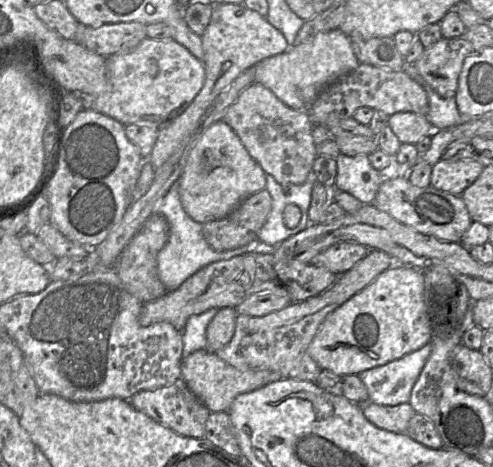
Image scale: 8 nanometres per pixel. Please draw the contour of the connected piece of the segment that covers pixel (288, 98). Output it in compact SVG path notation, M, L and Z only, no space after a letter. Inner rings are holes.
M339 28L317 34L311 40L290 46L285 52L265 58L253 66L254 82L263 85L288 107L309 113L309 110L329 84L358 67L359 61L351 47L350 39Z

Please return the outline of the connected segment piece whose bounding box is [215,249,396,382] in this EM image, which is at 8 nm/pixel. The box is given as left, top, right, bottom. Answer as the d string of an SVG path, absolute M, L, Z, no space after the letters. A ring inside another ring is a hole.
M370 249L364 258L350 270L338 276L335 283L320 295L304 301L292 302L283 309L264 316L238 315L233 338L225 347L216 351L216 355L226 363L240 370L271 370L278 372L282 378L316 382L322 369L309 355L308 348L321 323L331 312L369 285L380 273L394 264L396 262L386 252L378 249Z

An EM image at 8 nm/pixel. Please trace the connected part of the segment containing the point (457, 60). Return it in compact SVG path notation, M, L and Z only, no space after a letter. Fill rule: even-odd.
M464 37L444 38L428 48L414 63L422 78L441 97L455 97L465 58L473 50Z

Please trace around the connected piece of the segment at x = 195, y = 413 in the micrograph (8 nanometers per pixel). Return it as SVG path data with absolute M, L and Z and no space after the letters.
M181 377L171 385L138 392L128 401L135 409L181 436L205 437L205 425L211 411L190 391Z

